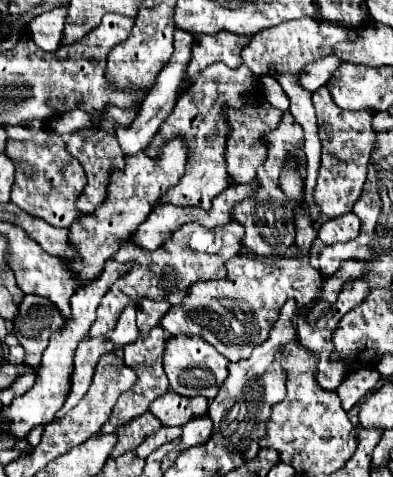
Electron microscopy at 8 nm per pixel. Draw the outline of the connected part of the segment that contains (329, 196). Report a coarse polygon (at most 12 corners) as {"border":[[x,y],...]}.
{"border":[[313,92],[321,168],[313,190],[327,218],[353,210],[375,112],[337,108]]}

